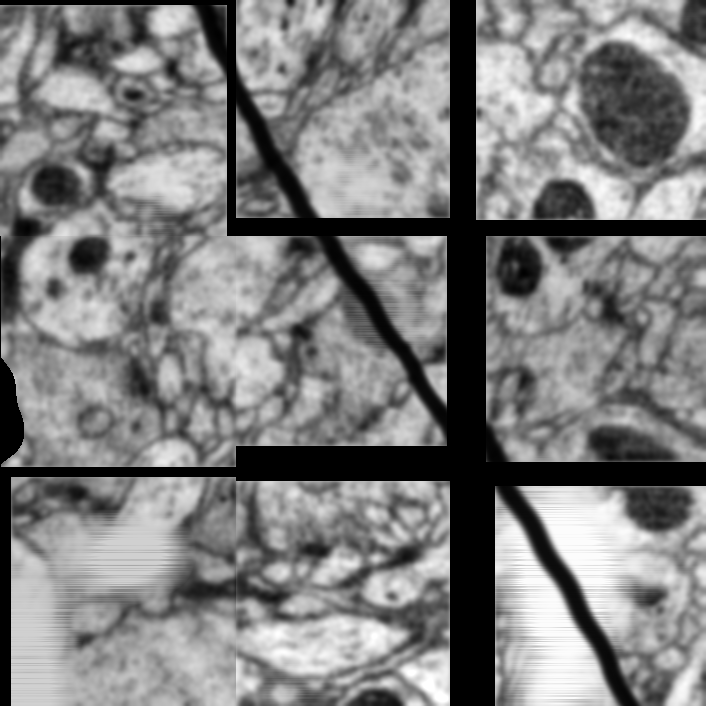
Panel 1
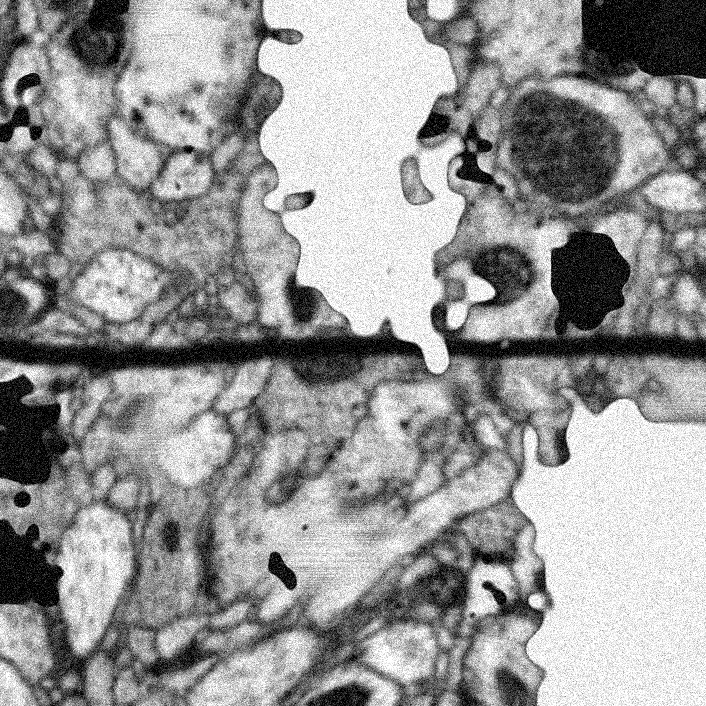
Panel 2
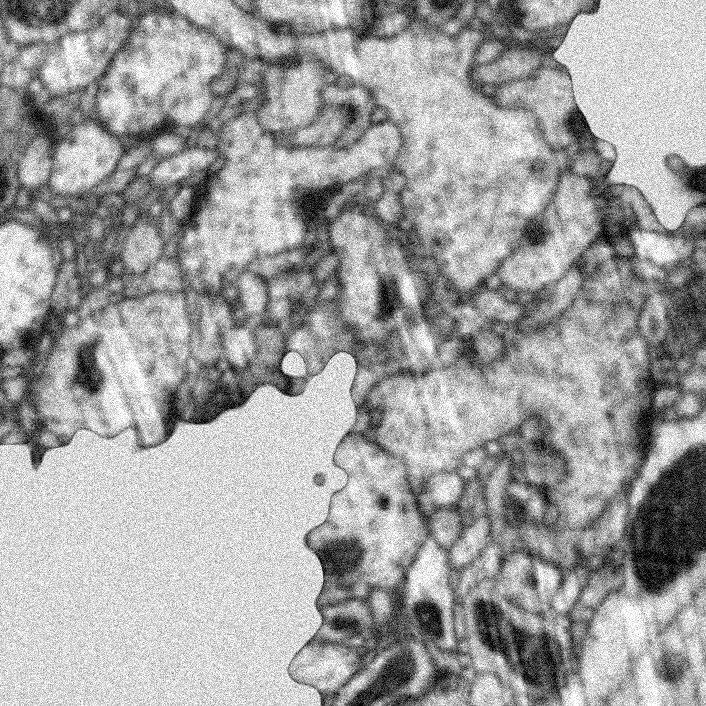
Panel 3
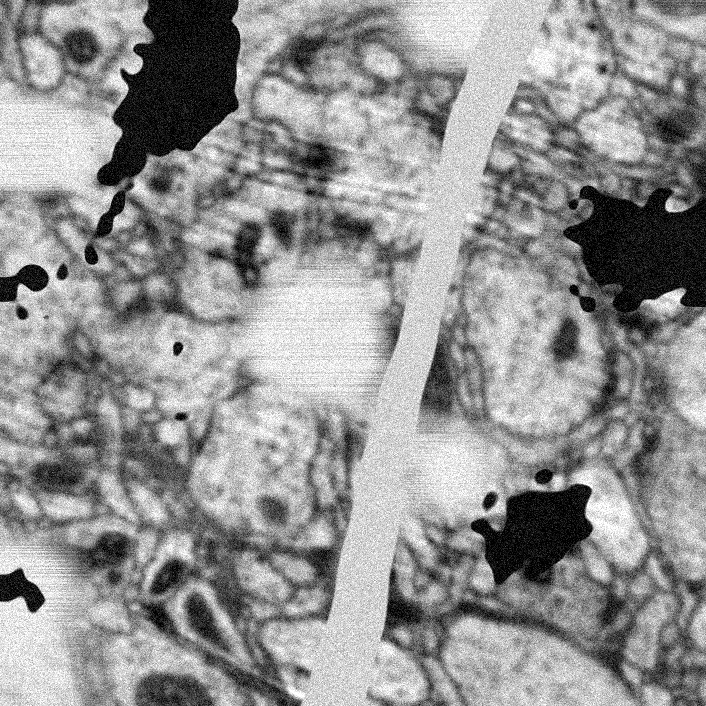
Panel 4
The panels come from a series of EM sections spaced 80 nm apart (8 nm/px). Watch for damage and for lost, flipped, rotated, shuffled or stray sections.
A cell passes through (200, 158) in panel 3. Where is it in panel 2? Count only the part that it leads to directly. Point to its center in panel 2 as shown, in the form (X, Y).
(186, 175)

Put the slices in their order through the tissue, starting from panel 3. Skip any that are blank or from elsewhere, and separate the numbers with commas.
3, 4, 1, 2

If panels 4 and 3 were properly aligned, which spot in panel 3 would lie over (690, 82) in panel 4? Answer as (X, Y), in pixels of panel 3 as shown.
(20, 91)

